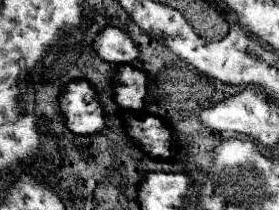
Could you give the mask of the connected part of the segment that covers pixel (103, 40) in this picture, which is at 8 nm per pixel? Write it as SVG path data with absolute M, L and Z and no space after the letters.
M105 27L93 41L93 49L97 55L111 63L111 65L123 65L123 63L133 63L139 55L137 45L131 41L127 33L123 33L117 27Z

